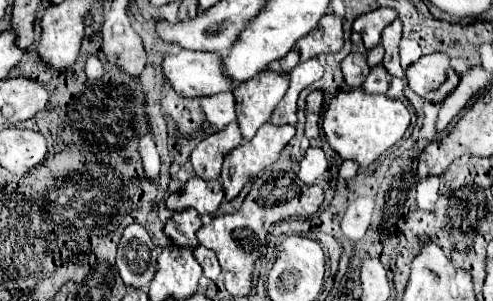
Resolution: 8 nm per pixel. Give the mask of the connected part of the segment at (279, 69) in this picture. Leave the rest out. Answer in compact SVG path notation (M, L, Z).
M295 47L285 57L277 59L277 61L271 61L267 69L275 71L275 73L289 73L297 63L299 63L299 53L297 53L297 47Z

